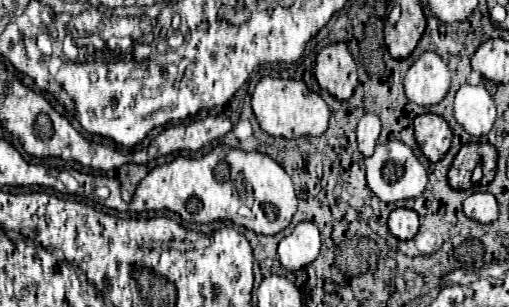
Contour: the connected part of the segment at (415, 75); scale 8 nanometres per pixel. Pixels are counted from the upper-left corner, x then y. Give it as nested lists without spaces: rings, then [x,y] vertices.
[[[422,53],[404,77],[406,97],[416,105],[436,105],[450,89],[450,71],[436,53]]]

